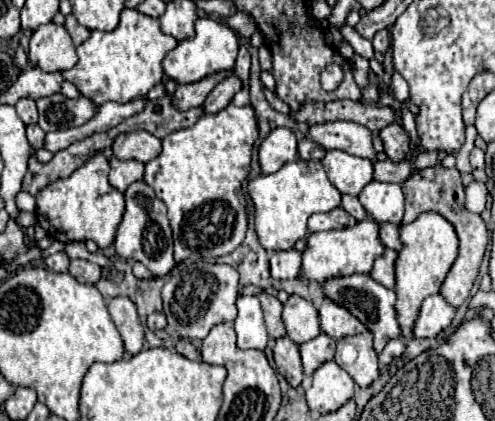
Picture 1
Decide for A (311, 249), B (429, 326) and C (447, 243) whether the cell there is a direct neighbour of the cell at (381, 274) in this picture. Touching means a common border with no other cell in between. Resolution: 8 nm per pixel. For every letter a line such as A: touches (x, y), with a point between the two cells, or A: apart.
A: touches (375, 259)
B: apart
C: touches (393, 270)

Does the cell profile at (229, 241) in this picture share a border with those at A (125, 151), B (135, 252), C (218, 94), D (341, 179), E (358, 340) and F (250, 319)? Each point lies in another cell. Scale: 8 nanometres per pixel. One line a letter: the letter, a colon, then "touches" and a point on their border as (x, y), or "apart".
A: touches (156, 155)
B: touches (167, 217)
C: touches (219, 110)
D: apart
E: apart
F: apart

